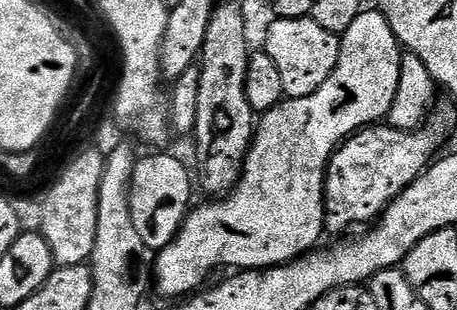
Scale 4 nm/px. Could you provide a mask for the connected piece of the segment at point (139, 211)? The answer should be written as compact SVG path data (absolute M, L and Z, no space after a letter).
M156 153L153 157L141 156L137 160L130 187L130 215L134 219L134 227L138 227L138 236L142 238L142 243L146 243L148 249L159 251L167 247L183 229L184 221L188 218L193 205L192 177L188 174L187 167L178 158L171 157L168 153Z

